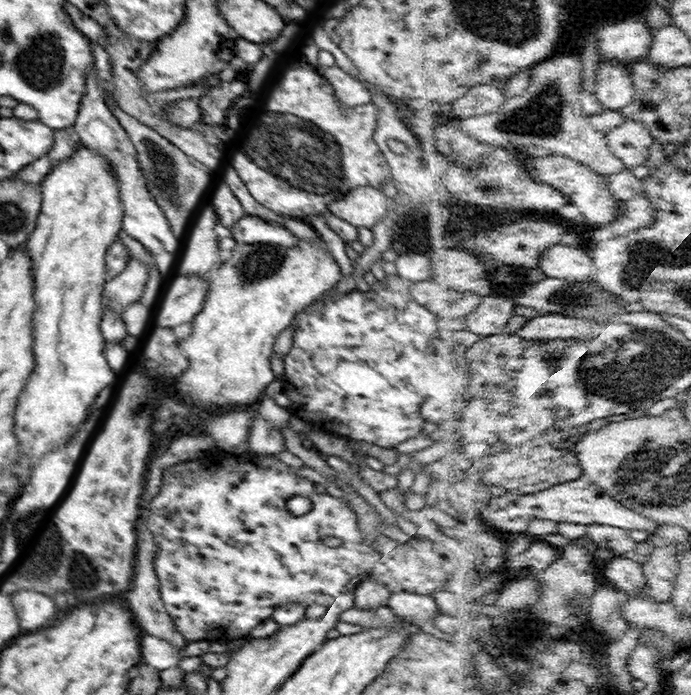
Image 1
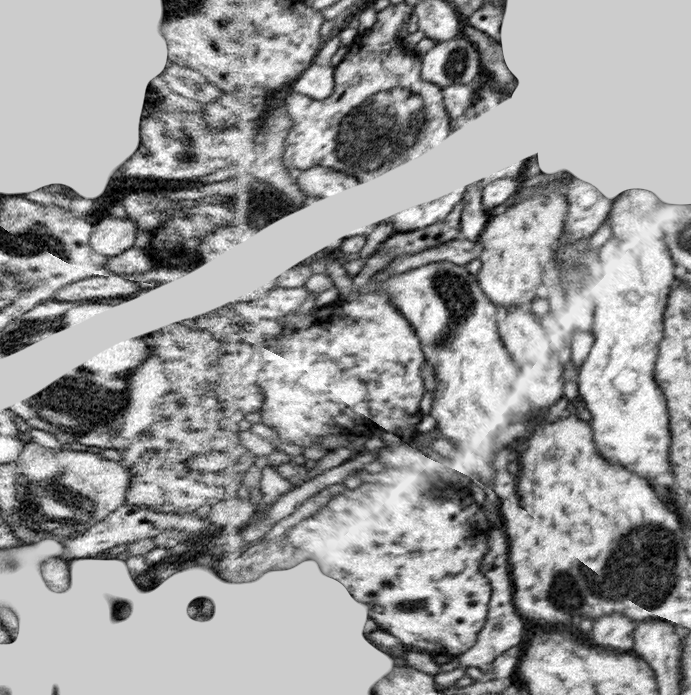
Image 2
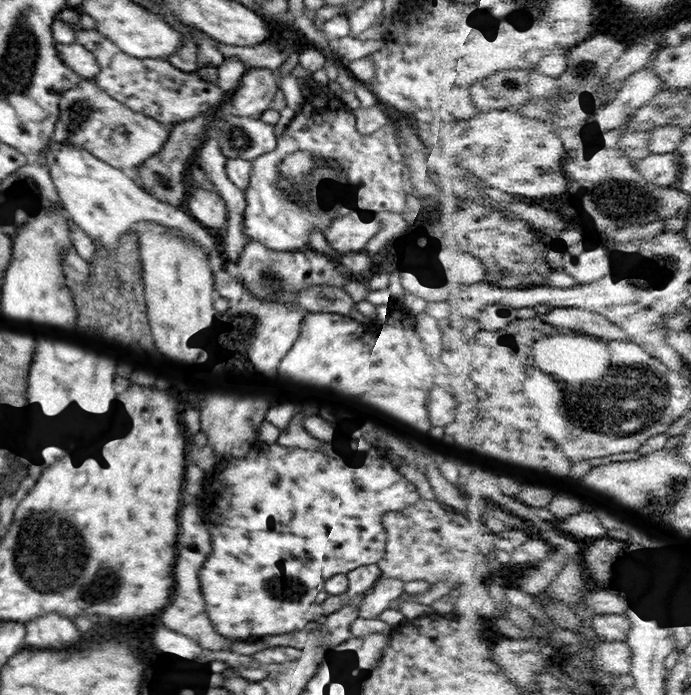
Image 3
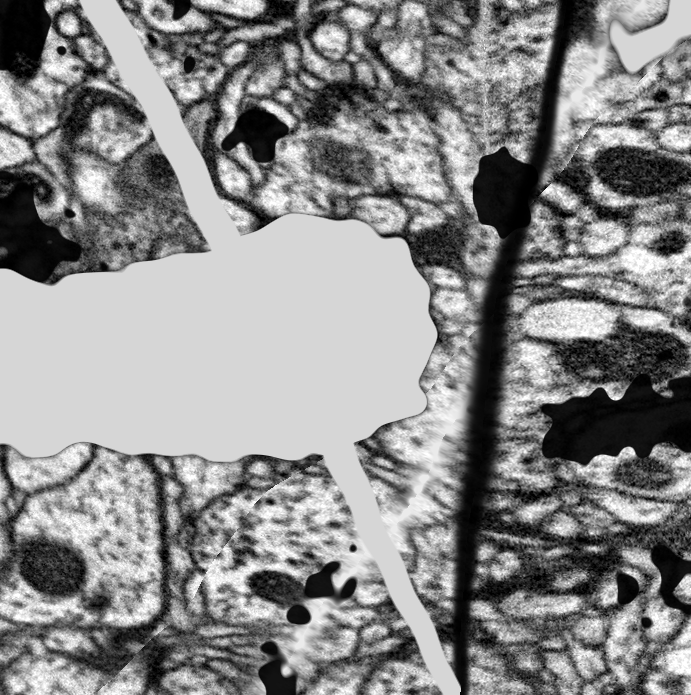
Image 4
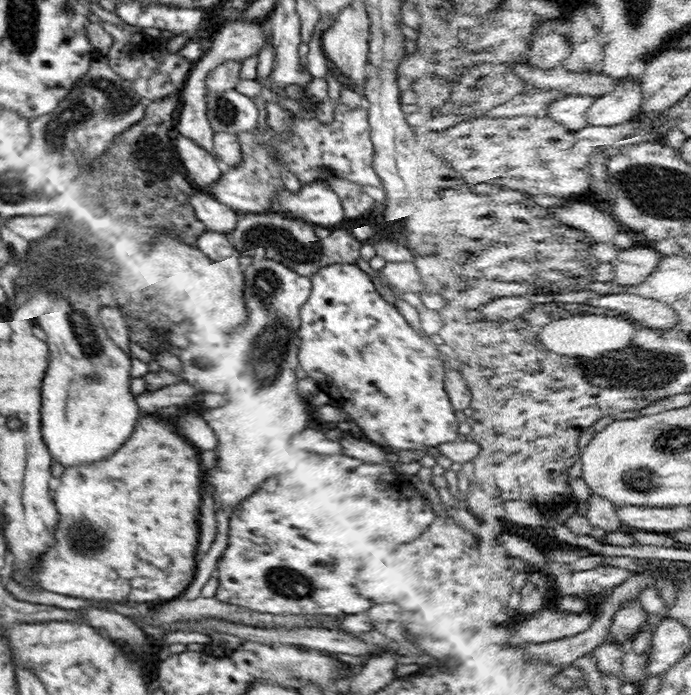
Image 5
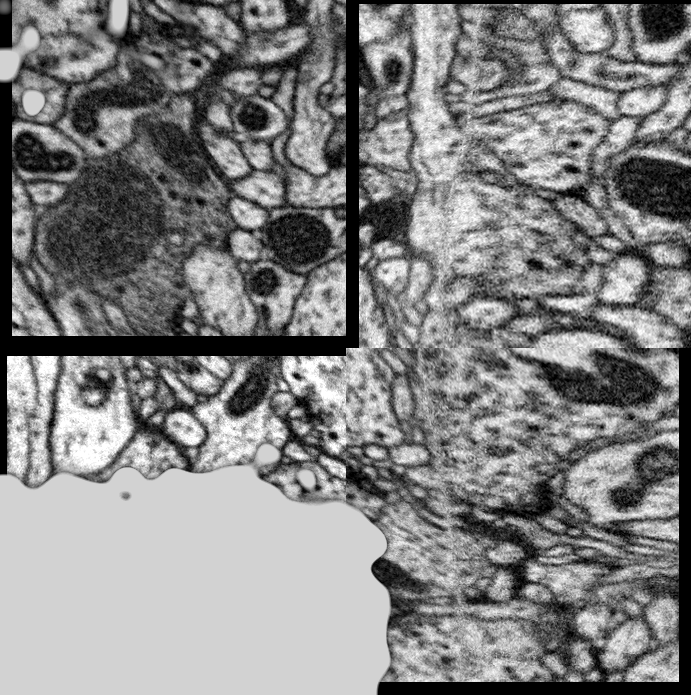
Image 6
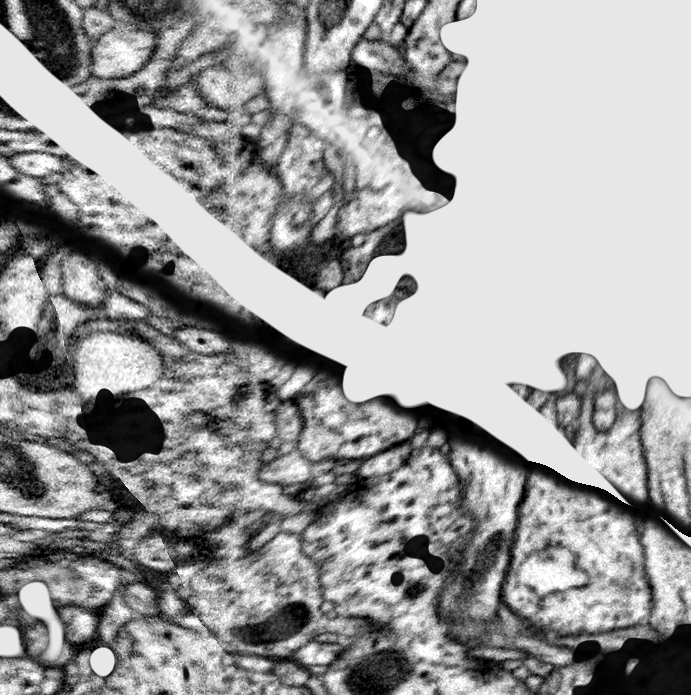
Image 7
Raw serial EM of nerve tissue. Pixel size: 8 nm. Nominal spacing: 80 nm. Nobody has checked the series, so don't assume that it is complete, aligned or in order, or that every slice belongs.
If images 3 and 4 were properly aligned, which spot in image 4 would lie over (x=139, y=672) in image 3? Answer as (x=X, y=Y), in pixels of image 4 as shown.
(x=155, y=658)

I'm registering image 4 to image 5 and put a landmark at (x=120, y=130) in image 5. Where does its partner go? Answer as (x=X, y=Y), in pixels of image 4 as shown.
(x=126, y=149)

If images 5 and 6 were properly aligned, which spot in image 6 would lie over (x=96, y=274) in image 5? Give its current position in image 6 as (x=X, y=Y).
(x=122, y=252)

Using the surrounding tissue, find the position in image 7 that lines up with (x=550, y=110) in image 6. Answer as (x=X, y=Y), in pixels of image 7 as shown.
(x=153, y=139)

